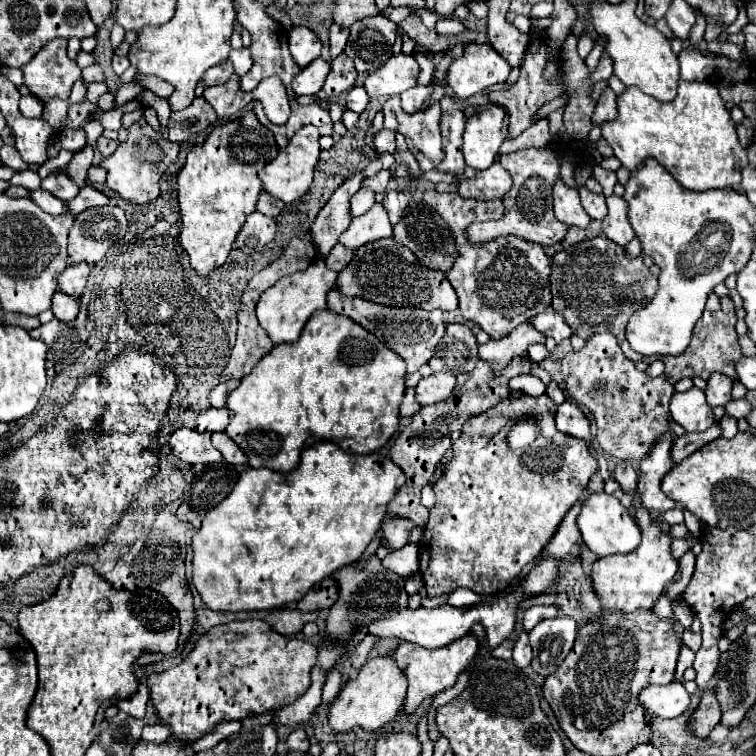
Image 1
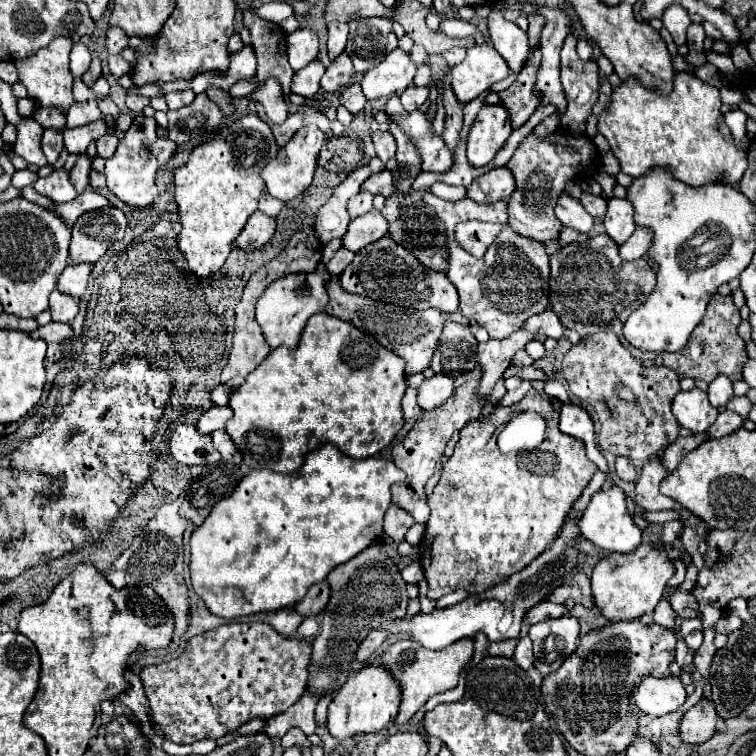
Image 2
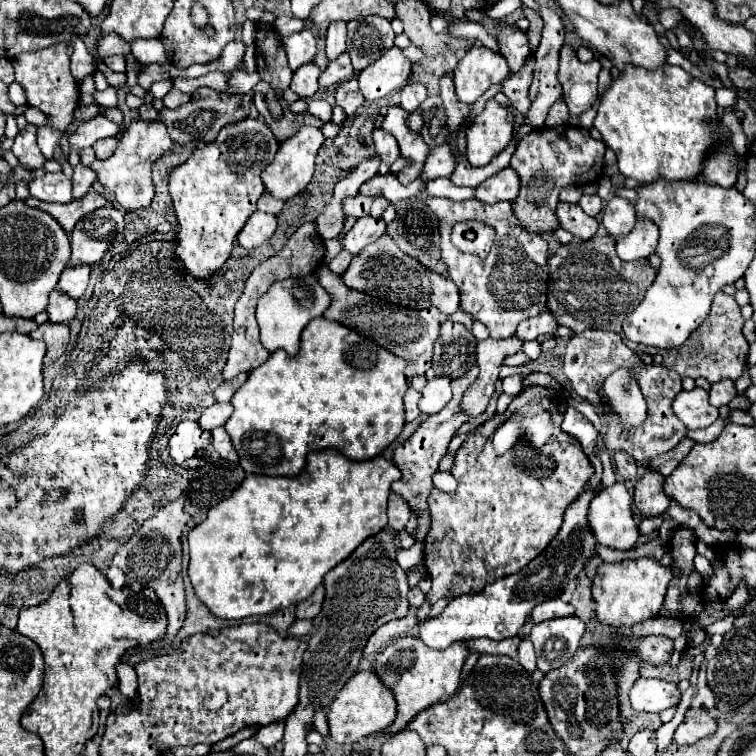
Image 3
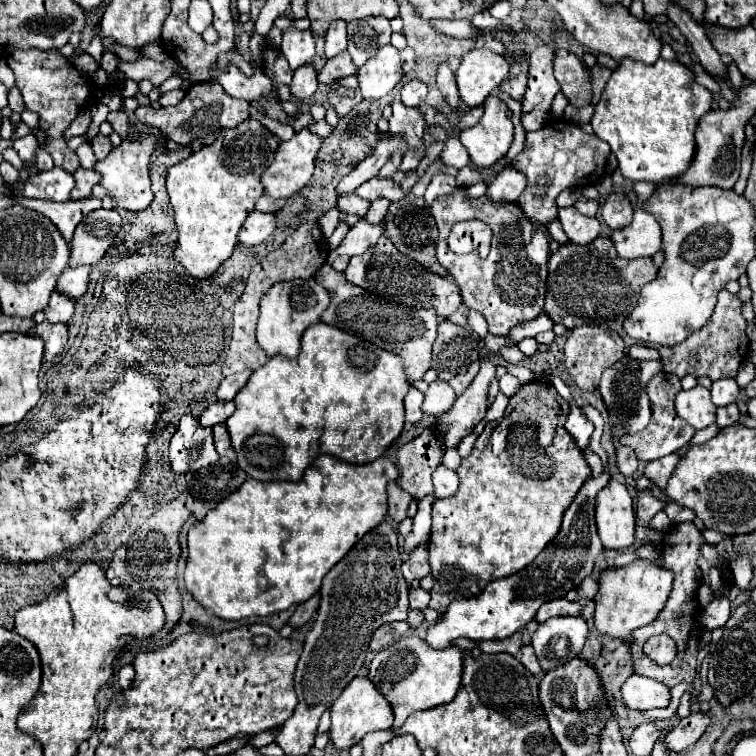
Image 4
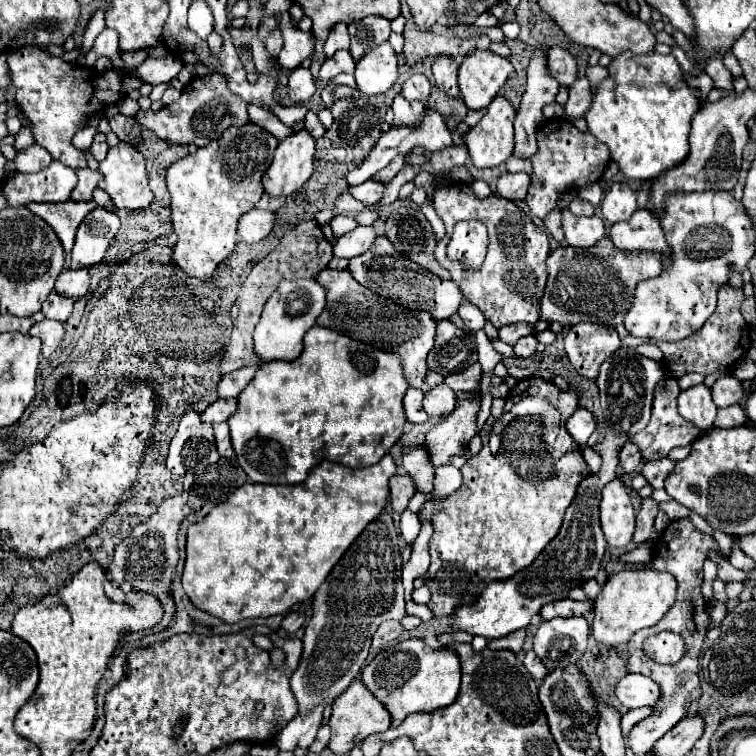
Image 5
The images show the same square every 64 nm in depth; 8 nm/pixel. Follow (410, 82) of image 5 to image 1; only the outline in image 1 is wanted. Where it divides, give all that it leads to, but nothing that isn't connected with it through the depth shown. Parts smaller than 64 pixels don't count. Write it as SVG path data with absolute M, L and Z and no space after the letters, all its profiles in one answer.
M416 86L408 92L404 92L402 94L402 110L408 114L420 112L424 108L424 104L428 102L432 90L434 90L434 86Z

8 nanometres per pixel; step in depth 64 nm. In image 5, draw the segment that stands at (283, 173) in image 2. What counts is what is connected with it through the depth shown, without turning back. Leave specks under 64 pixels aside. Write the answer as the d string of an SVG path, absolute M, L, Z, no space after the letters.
M300 130L282 140L274 152L270 168L262 176L262 186L270 196L290 196L314 170L316 140L308 130Z

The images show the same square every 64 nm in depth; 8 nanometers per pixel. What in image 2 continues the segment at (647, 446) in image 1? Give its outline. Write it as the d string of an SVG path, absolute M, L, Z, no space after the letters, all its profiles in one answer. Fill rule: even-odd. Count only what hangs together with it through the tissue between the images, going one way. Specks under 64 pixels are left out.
M596 332L572 346L562 360L562 374L568 382L570 394L576 396L582 406L588 406L596 412L600 420L598 444L604 452L626 456L634 462L646 462L678 438L680 424L670 410L672 398L680 392L680 380L676 378L676 372L666 366L644 368L642 362L632 358L628 348L618 342L614 332ZM616 384L632 388L636 402L628 404L620 400L614 392Z

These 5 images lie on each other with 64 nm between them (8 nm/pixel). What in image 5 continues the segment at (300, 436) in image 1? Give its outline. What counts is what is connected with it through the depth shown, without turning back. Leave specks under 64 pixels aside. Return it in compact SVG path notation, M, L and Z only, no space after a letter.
M314 326L304 334L304 350L302 354L292 360L274 360L274 362L264 362L256 376L252 378L252 382L242 390L242 394L238 396L238 410L234 412L234 416L228 418L228 426L230 426L230 436L232 436L232 448L236 452L236 460L242 466L242 470L248 474L248 478L252 482L260 482L260 484L300 484L306 480L308 472L312 466L320 464L322 460L330 460L330 462L338 462L338 464L346 464L348 468L366 468L370 464L376 464L394 444L396 440L402 436L402 428L406 424L406 416L404 416L404 408L402 408L402 398L408 390L408 382L402 374L402 364L400 364L400 356L396 354L388 354L384 350L378 350L370 344L364 344L360 340L352 340L348 336L342 336L338 332L332 332L328 328L322 326Z

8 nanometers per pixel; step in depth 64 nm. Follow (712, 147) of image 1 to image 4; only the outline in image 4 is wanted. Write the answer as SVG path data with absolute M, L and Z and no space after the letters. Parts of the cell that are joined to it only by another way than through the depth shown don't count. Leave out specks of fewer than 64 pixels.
M624 58L624 62L620 62L618 68L612 72L590 124L596 136L610 144L612 152L618 158L620 164L618 168L624 178L660 184L666 180L674 180L676 176L688 170L696 150L694 140L696 124L710 110L712 110L712 92L700 86L694 80L694 74L680 62L668 62L660 58L656 64L646 66L630 58Z

